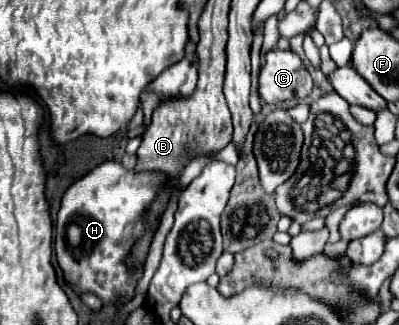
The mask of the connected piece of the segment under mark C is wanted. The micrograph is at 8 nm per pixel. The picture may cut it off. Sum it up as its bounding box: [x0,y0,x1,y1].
[259,49,313,103]

